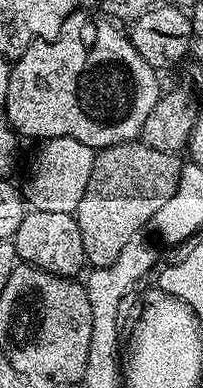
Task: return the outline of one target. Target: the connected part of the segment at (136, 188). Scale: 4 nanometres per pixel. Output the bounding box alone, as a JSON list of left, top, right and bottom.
[75,139,183,269]

